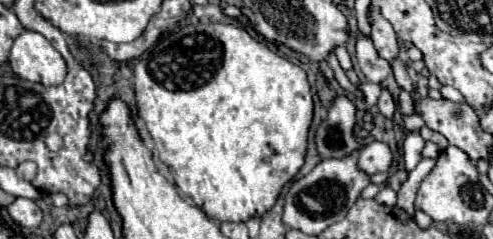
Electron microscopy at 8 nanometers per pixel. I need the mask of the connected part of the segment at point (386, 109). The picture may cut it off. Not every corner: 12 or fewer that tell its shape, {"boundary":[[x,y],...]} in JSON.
{"boundary":[[381,88],[377,106],[383,116],[393,118],[397,104],[387,88]]}

